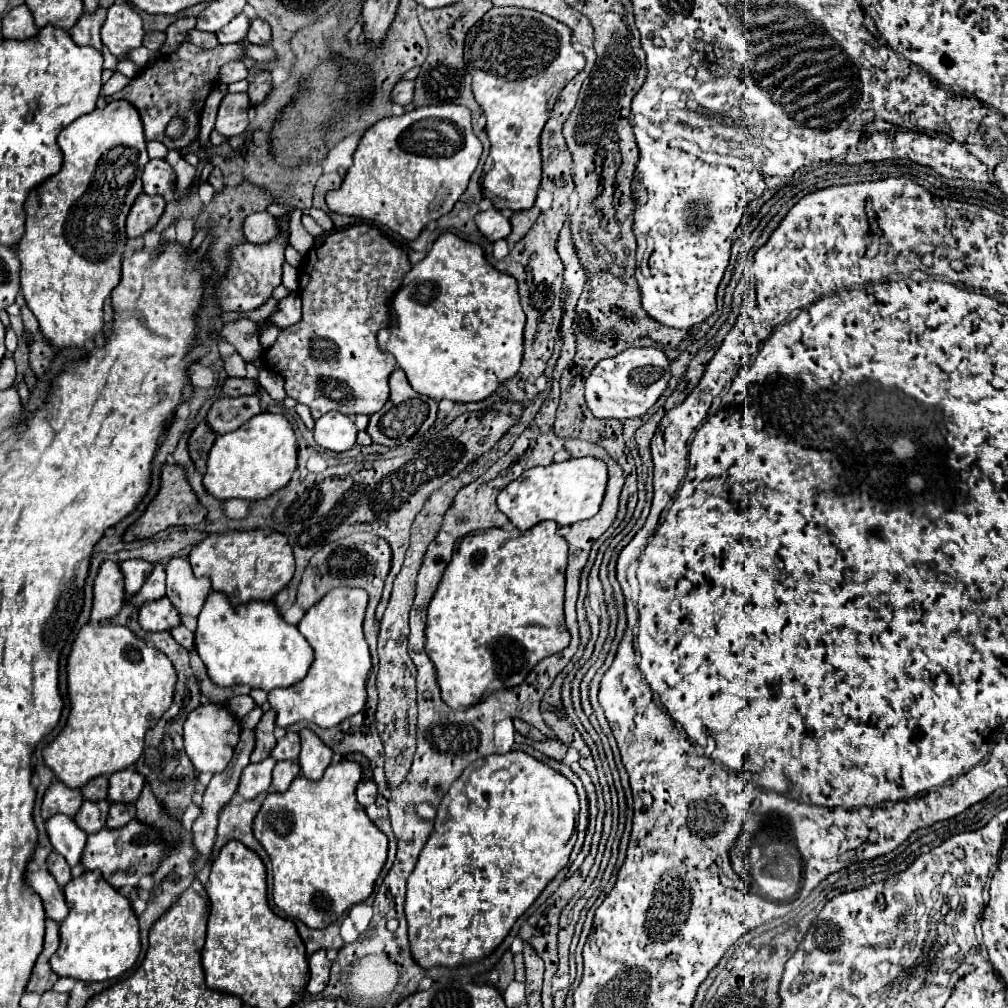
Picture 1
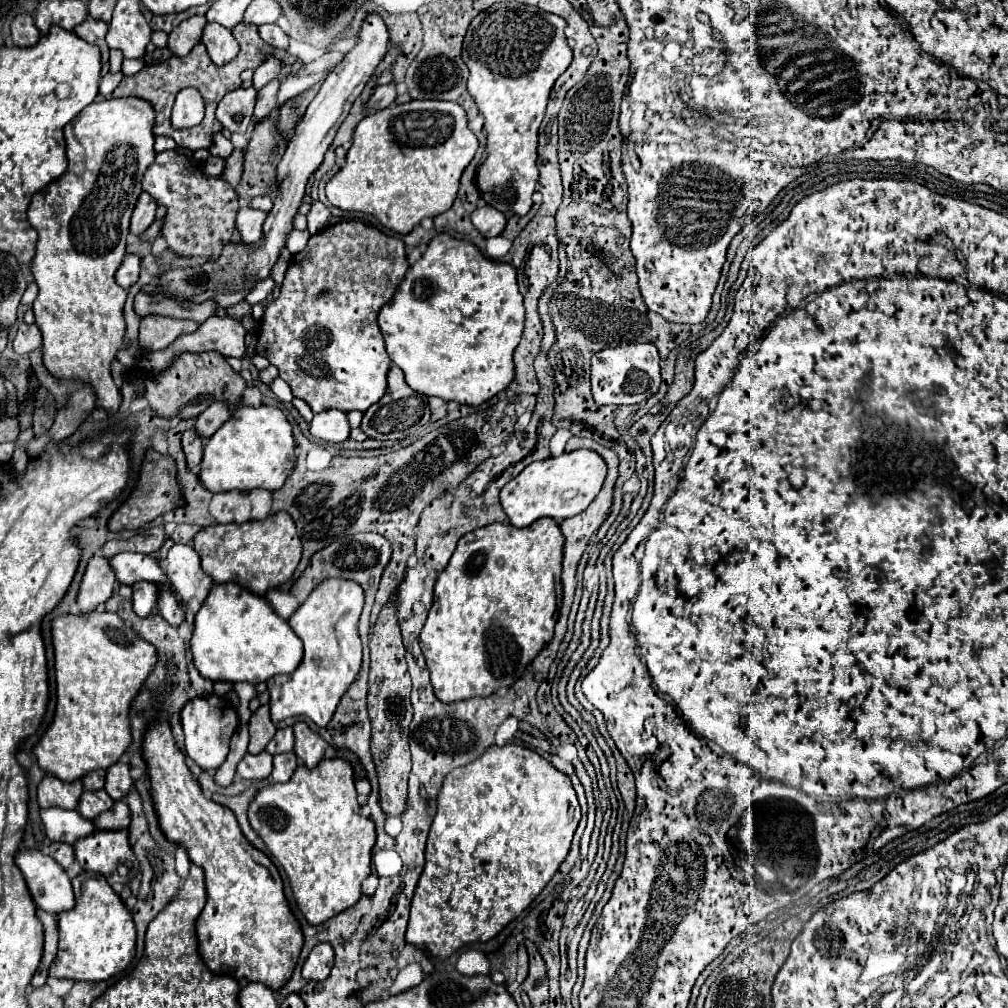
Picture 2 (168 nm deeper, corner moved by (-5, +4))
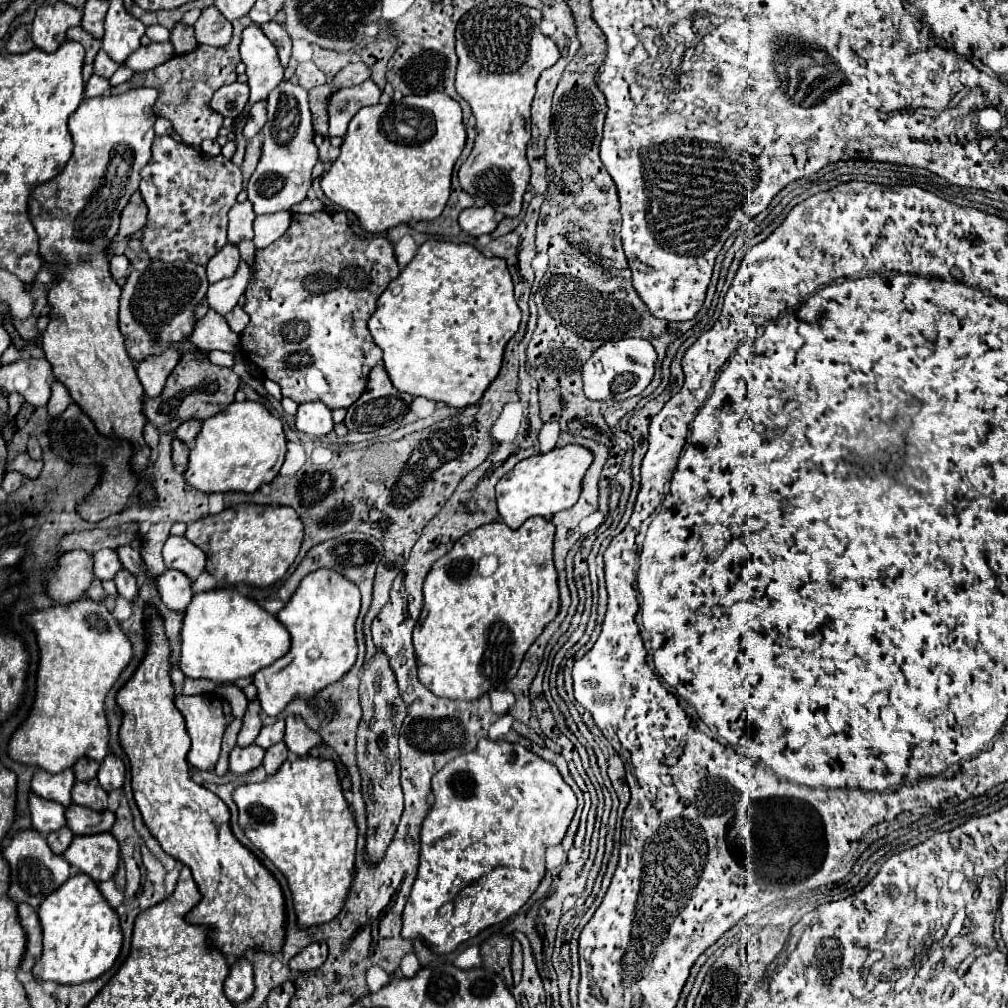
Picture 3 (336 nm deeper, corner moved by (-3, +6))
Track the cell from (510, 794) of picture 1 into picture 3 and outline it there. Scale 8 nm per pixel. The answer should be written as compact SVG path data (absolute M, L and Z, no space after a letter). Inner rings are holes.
M479 739L471 753L447 763L431 781L435 805L421 823L419 871L403 909L403 937L421 939L435 953L451 953L479 931L517 913L545 875L545 849L563 841L577 797L557 767L523 745Z

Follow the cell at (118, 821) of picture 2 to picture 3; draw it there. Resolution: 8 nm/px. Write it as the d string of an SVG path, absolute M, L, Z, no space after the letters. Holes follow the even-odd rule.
M71 803L65 809L65 819L67 819L67 827L75 833L75 835L93 835L93 833L103 833L111 829L111 823L115 821L115 813L111 811L87 811L87 807L79 807L75 803Z

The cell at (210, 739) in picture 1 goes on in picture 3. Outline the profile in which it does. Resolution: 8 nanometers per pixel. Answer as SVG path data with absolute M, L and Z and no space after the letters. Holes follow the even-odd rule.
M179 695L175 697L175 707L183 713L185 723L187 723L187 733L191 737L191 749L187 753L187 763L195 769L213 769L217 759L219 759L219 751L221 751L221 737L225 731L225 717L223 717L223 709L221 709L221 697L215 695Z

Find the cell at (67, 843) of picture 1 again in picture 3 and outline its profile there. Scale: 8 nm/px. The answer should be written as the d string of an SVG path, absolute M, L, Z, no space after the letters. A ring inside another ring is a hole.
M29 793L29 811L33 829L41 833L51 833L65 825L65 807L59 807L59 803L51 803L35 793Z

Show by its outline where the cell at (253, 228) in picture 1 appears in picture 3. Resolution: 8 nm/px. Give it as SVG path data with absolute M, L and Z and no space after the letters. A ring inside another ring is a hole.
M251 201L235 203L229 211L229 225L227 225L227 241L239 243L243 239L253 239L253 207Z

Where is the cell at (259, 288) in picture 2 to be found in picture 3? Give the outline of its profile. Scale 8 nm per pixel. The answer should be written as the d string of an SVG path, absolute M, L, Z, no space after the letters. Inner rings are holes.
M227 243L207 263L207 279L209 279L209 283L217 283L221 279L231 277L235 273L237 265L239 265L239 249L235 245Z

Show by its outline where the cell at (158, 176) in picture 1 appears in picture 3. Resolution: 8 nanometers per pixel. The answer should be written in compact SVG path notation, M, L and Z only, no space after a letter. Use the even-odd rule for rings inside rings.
M155 137L151 161L141 169L141 195L149 209L147 225L143 227L141 245L153 261L193 261L207 265L207 259L215 255L227 243L227 211L235 205L241 183L241 169L223 155L209 157L173 137Z

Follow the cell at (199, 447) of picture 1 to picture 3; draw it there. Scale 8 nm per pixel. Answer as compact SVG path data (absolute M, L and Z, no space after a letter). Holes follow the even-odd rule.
M173 439L171 447L173 447L173 463L185 467L187 459L189 459L189 447L183 441L179 441L179 439Z

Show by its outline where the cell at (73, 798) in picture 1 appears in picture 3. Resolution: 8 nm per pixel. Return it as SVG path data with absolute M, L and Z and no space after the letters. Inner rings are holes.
M39 769L33 779L31 779L31 789L45 799L57 801L63 807L67 807L71 803L71 787L75 783L75 775L71 769L65 769L61 773L49 773Z

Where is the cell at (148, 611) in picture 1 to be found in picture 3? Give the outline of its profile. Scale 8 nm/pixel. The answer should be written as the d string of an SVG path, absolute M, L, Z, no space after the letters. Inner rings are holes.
M127 569L117 571L117 575L113 577L113 581L115 581L115 587L117 587L119 595L125 597L125 599L129 599L129 601L133 601L133 597L139 593L137 583L135 583L135 575L131 575Z

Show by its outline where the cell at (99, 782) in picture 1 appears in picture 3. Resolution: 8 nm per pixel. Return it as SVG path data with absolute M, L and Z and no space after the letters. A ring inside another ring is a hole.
M81 757L73 765L73 773L75 773L77 781L89 781L89 779L97 777L97 771L99 771L99 763L93 761L93 759L89 759L89 757Z

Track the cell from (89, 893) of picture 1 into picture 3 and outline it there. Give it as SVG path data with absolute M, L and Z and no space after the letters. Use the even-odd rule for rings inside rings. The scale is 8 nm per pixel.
M79 873L69 877L37 909L43 929L43 955L33 967L33 977L61 985L77 985L97 979L115 963L123 933L115 911L107 905L91 877Z

